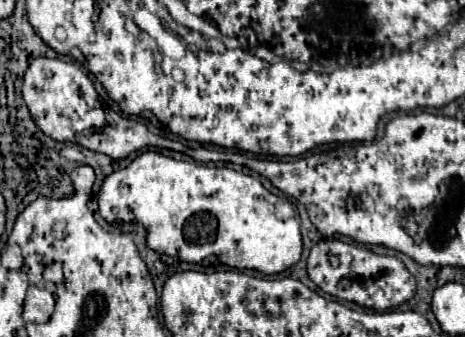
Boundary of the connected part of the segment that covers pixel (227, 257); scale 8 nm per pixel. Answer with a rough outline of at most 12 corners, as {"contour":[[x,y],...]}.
{"contour":[[156,151],[108,175],[106,221],[148,247],[264,275],[300,261],[300,219],[228,167]]}

